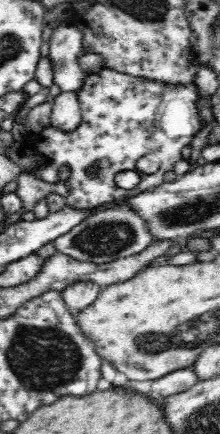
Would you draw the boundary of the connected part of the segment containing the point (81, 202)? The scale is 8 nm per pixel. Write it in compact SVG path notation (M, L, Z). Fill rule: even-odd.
M102 68L97 73L85 76L84 84L77 92L82 111L81 123L73 131L56 131L53 125L45 127L41 133L24 132L18 138L24 147L31 152L43 155L46 161L37 167L31 167L29 174L37 180L55 184L59 181L61 167L69 167L71 175L66 181L68 195L65 197L66 206L76 211L89 211L98 209L117 200L139 195L161 185L163 175L167 171L173 171L177 161L181 161L180 150L191 143L193 135L201 129L201 116L197 112L197 86L193 83L188 86L167 86L159 81L151 81L141 77L133 77L113 69ZM151 155L151 159L157 159L161 163L161 169L155 175L140 175L139 184L133 189L123 189L117 186L115 175L121 171L137 171L137 159Z

